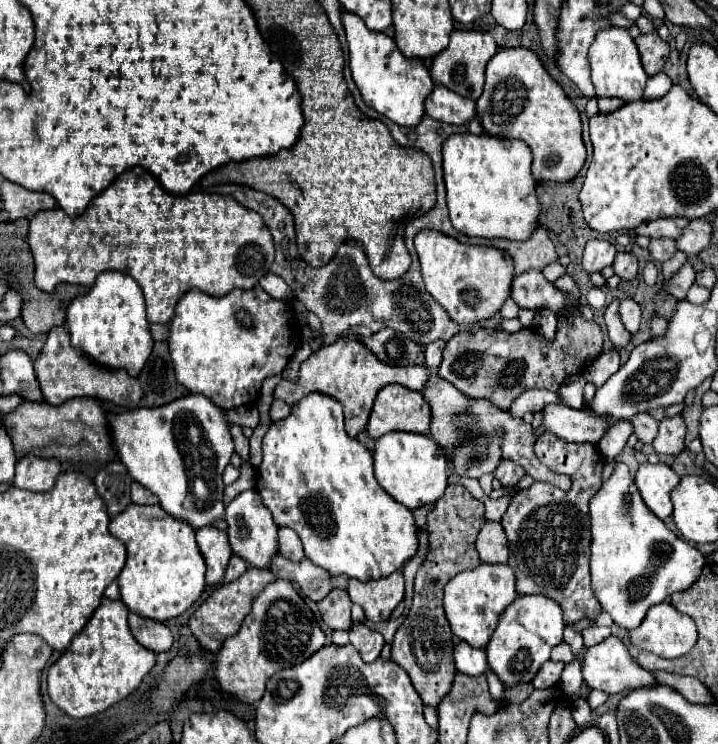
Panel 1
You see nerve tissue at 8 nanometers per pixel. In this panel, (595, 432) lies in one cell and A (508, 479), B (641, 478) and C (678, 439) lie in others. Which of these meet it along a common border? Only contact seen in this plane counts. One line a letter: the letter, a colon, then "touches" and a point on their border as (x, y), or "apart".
A: apart
B: apart
C: apart

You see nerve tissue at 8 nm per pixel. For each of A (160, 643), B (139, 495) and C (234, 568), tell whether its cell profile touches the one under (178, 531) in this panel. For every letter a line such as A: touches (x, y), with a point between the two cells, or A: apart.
A: touches (147, 618)
B: touches (144, 504)
C: apart

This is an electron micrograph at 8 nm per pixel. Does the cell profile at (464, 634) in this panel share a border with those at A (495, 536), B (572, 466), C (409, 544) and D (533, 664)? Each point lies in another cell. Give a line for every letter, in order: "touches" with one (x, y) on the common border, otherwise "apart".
A: touches (494, 563)
B: touches (514, 576)
C: apart
D: touches (498, 620)

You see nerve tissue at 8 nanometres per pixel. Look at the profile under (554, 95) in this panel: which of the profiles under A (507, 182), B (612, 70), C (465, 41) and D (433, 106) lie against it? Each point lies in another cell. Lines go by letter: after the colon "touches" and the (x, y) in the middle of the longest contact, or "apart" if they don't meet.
A: touches (527, 147)
B: apart
C: touches (485, 74)
D: touches (475, 109)

